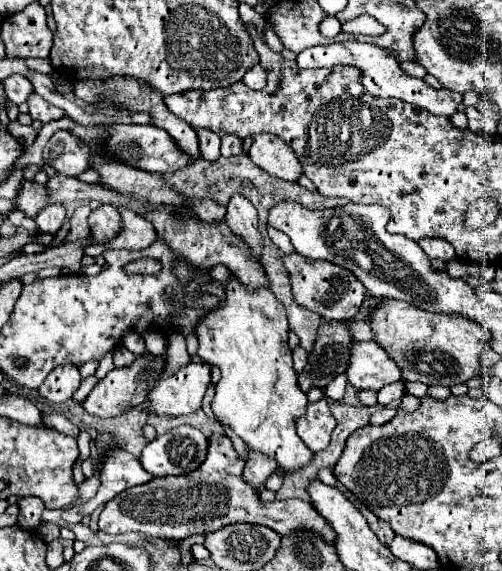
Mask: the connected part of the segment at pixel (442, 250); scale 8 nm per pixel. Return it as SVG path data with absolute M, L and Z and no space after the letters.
M421 239L419 247L431 257L431 259L443 259L443 261L453 261L455 249L451 243L443 241L443 239Z

